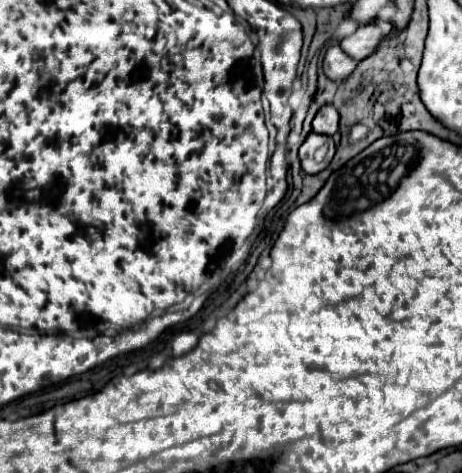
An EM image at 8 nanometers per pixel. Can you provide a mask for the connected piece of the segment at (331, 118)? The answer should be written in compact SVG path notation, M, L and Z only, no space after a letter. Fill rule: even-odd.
M325 105L313 119L313 131L331 137L337 133L337 123L339 123L339 113L335 111L333 105Z

